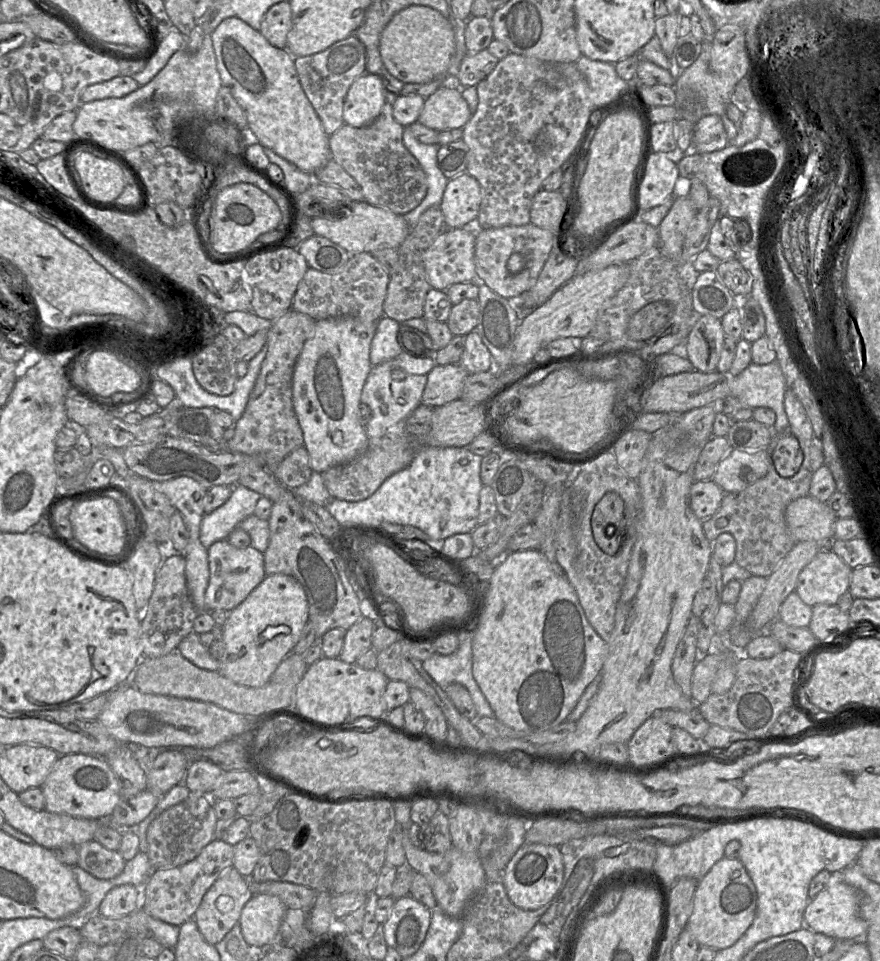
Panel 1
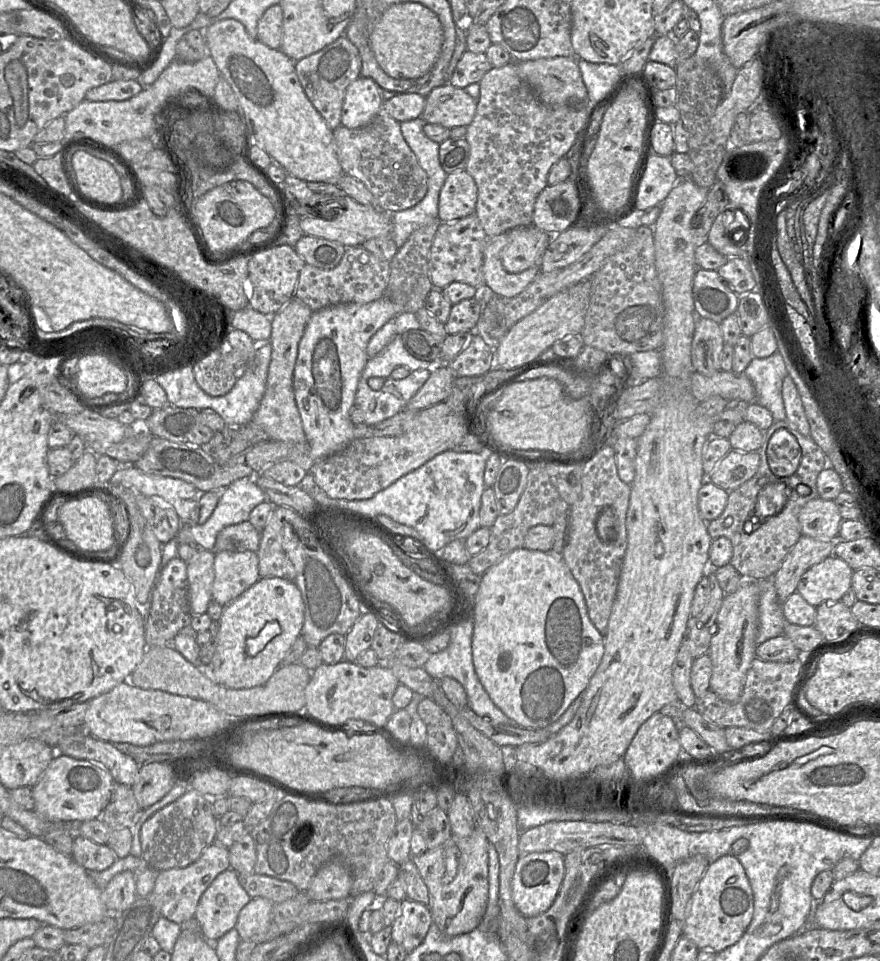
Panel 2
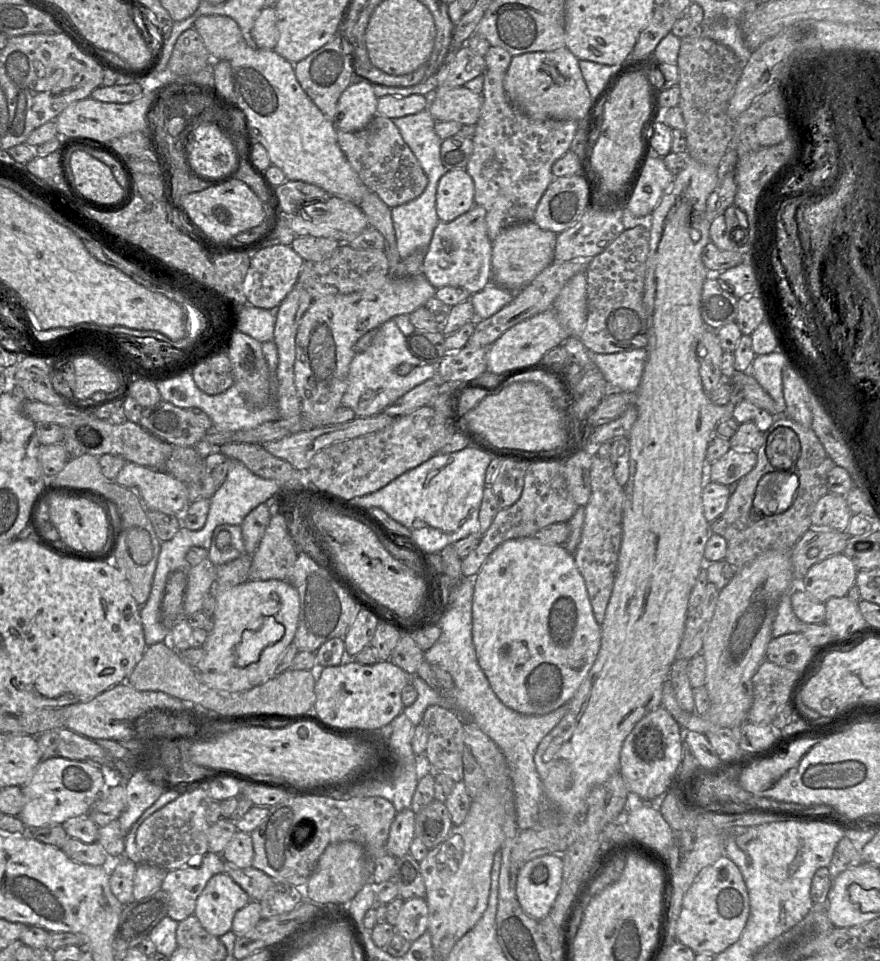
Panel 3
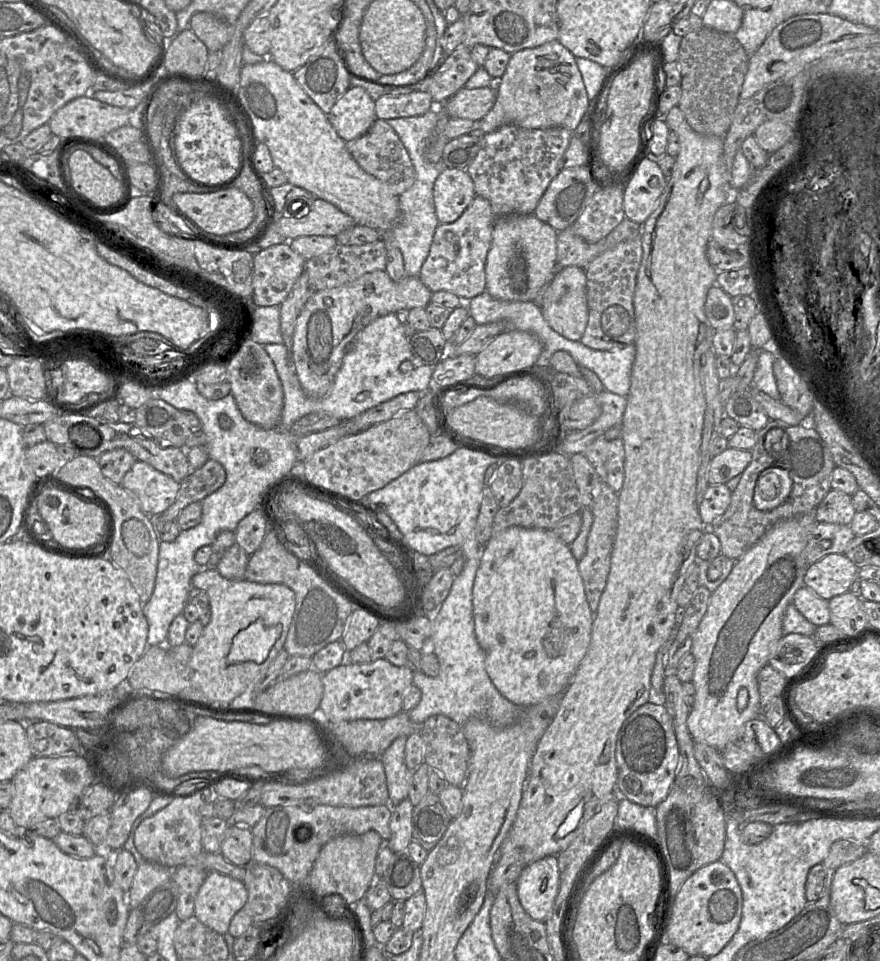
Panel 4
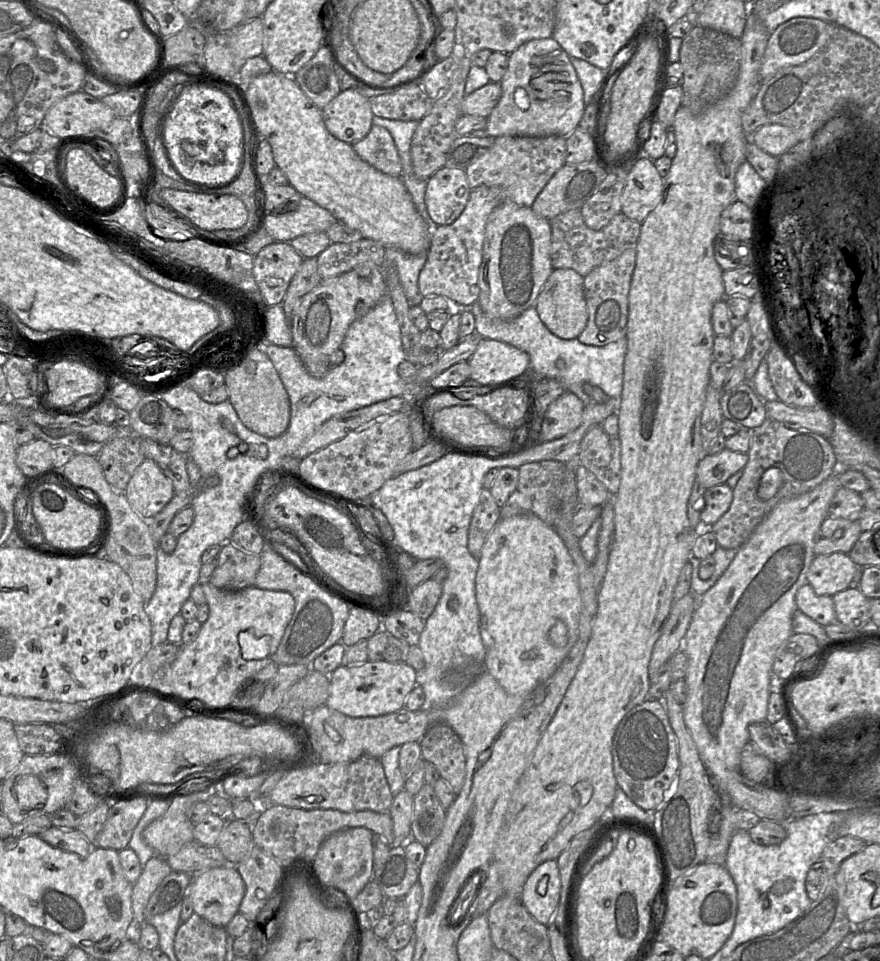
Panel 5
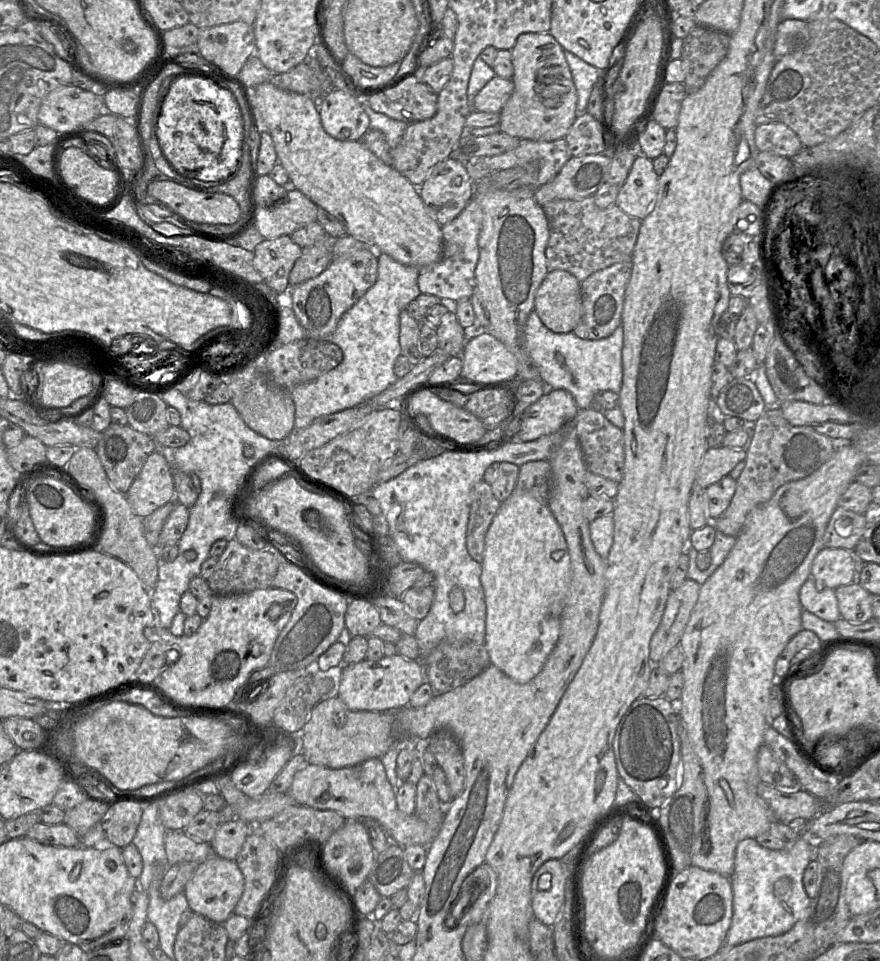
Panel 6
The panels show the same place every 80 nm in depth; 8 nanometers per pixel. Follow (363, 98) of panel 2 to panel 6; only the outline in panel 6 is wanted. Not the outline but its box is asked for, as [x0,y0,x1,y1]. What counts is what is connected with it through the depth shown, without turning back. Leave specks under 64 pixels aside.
[318,89,370,141]

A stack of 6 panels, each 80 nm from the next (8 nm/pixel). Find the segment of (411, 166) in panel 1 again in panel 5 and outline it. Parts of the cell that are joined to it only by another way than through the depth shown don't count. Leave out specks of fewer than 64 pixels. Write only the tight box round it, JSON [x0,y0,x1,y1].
[352,125,401,177]

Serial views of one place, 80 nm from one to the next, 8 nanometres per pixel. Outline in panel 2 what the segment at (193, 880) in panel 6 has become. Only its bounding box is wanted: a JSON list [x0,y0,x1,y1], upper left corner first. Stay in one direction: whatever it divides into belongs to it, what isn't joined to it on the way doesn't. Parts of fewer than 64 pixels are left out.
[194,868,251,943]

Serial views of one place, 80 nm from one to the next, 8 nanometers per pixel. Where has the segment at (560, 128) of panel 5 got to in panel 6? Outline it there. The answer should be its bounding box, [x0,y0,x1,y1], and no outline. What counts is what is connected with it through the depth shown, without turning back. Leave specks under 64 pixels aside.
[499,32,577,142]

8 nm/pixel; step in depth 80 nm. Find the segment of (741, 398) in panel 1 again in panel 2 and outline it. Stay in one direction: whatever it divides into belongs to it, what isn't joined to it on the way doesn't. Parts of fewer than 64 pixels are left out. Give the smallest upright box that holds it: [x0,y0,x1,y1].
[744,354,788,421]

